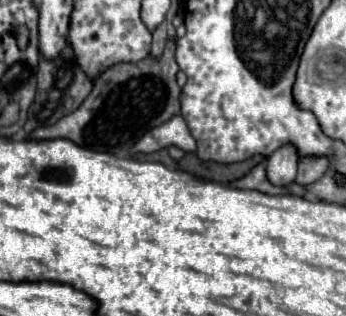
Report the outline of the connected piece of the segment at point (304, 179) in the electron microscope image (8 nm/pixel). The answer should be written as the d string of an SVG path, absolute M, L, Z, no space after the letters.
M321 157L321 159L301 159L295 183L299 187L307 187L307 185L319 181L327 173L327 169L329 169L329 161L325 157Z

